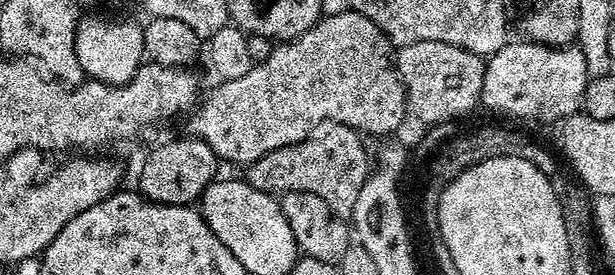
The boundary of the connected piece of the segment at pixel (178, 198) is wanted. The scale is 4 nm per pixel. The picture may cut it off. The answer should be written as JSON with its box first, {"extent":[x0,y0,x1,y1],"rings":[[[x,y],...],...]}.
{"extent":[137,139,221,205],"rings":[[[186,139],[159,144],[148,154],[147,161],[139,172],[137,188],[150,203],[194,205],[212,180],[216,179],[218,172],[215,171],[221,167],[219,157],[205,141]]]}

